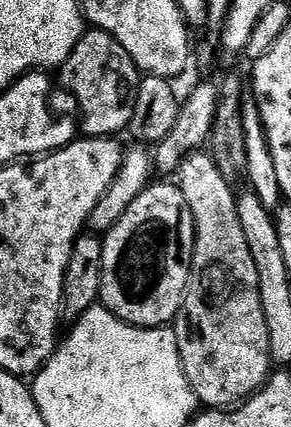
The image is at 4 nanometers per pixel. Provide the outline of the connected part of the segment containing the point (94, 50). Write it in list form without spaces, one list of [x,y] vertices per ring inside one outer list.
[[[89,27],[78,46],[74,46],[70,58],[60,65],[58,75],[59,87],[61,84],[80,107],[79,119],[85,137],[116,138],[121,135],[119,132],[123,128],[127,129],[131,125],[142,73],[134,58],[126,54],[122,42],[114,38],[114,34]]]

